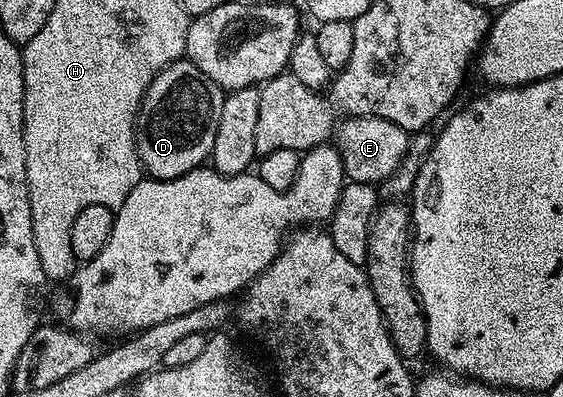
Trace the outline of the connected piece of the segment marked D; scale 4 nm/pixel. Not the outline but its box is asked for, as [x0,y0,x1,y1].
[134,58,223,178]

